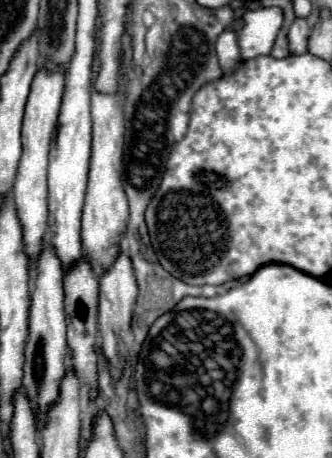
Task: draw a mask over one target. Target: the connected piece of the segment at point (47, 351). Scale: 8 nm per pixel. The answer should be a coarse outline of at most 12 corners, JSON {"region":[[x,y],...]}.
{"region":[[45,241],[23,391],[37,435],[67,373],[63,267]]}

